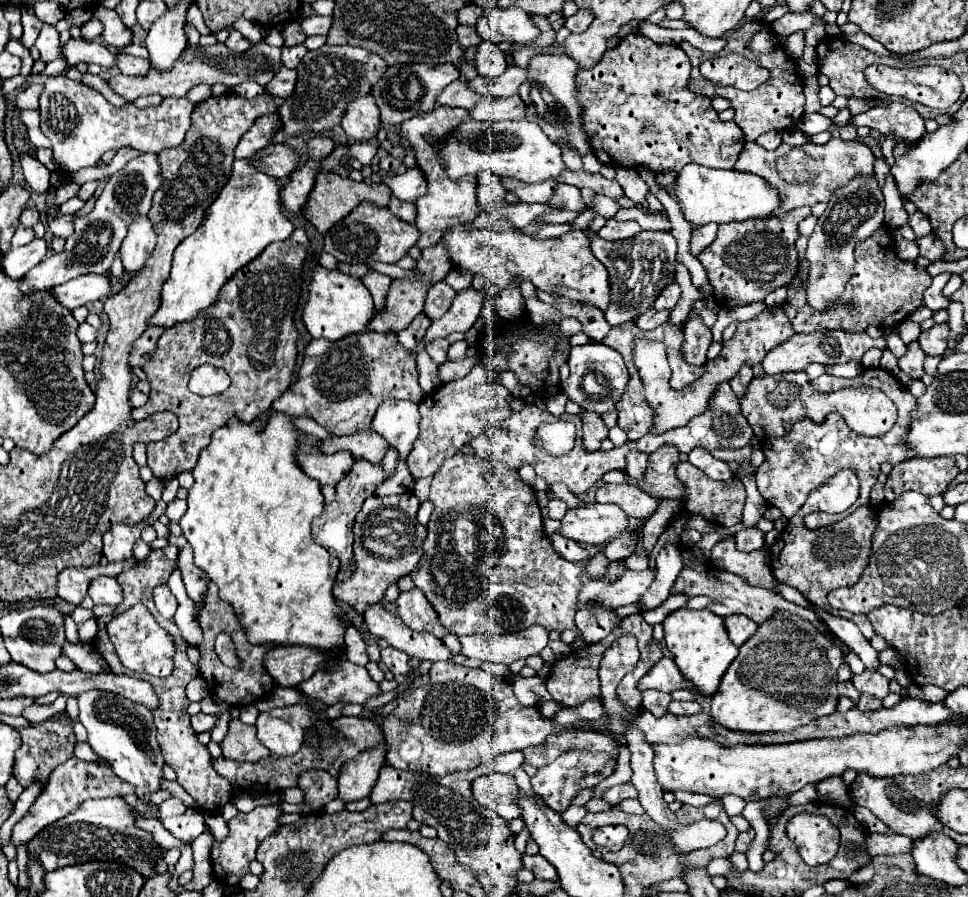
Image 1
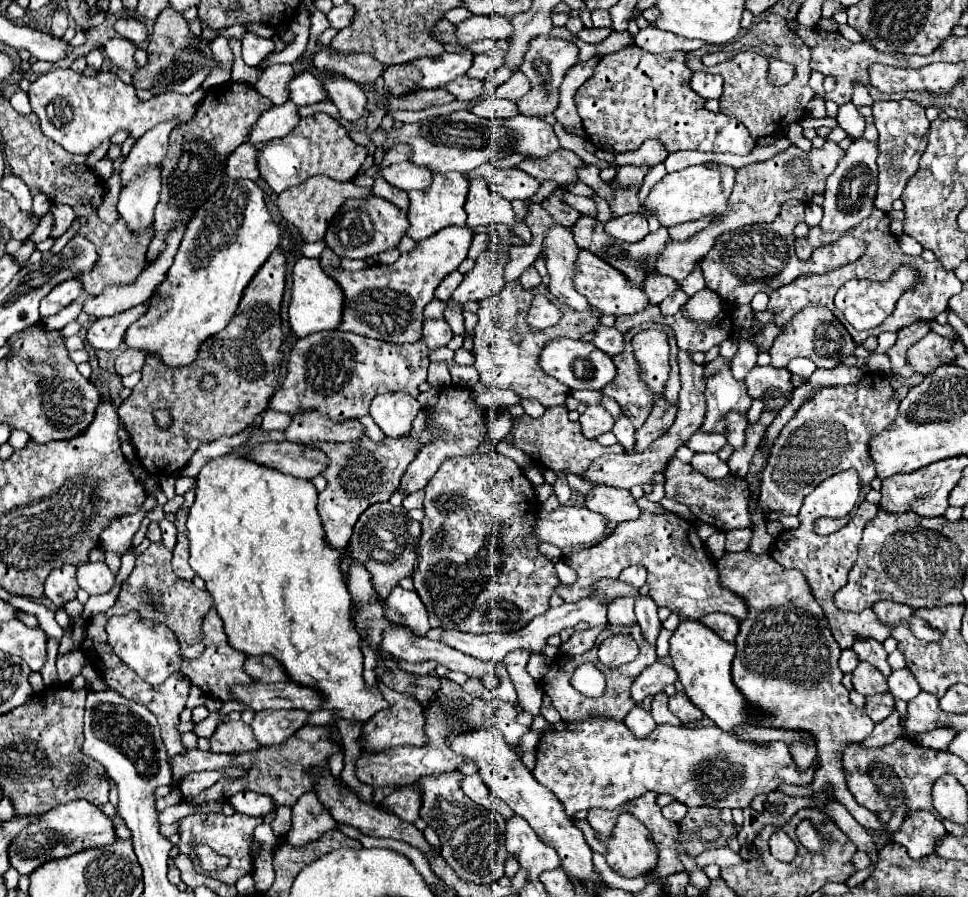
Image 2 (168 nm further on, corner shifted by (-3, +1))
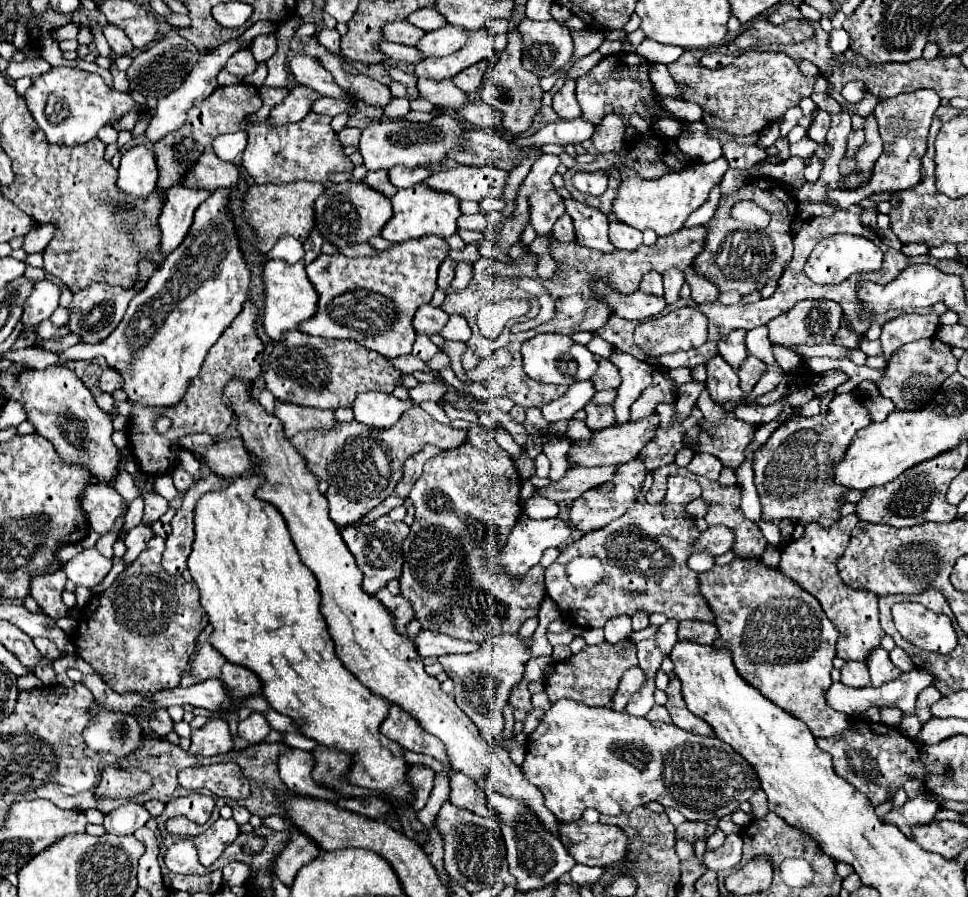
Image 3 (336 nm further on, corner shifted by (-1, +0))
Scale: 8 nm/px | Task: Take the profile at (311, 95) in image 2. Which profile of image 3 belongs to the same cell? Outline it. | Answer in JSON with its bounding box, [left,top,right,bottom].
[311,96,355,116]

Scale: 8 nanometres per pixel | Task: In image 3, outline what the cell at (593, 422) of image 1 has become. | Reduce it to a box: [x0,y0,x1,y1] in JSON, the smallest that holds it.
[585,402,615,430]

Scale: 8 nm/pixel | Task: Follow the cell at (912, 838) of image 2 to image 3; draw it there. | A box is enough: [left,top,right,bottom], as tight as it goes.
[885,794,939,838]

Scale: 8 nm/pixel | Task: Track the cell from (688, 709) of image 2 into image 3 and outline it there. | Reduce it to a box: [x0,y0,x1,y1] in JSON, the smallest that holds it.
[665,678,713,736]

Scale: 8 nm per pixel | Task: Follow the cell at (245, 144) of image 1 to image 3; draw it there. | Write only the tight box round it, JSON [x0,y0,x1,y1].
[269,86,319,126]

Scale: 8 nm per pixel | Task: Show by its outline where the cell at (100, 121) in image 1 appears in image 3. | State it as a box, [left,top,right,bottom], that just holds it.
[25,68,153,146]

